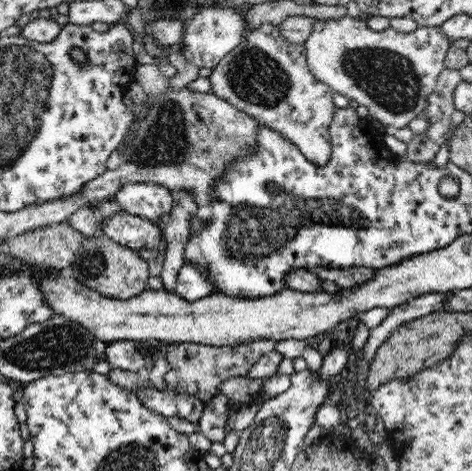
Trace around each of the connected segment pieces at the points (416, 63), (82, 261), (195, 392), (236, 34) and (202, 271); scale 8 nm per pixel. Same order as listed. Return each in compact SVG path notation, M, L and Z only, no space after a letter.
M350 16L342 17L337 21L320 21L314 20L314 28L310 32L310 36L303 43L306 47L306 60L308 61L308 68L312 71L312 74L324 84L327 84L331 89L334 89L335 93L342 94L350 100L355 100L360 106L364 106L368 111L370 119L374 119L384 127L390 130L395 130L397 128L406 128L410 124L411 120L414 120L417 116L421 116L428 106L428 98L430 94L434 92L437 78L439 74L445 69L445 54L449 49L452 41L438 27L417 27L410 32L400 32L393 27L388 27L382 31L372 31L366 26L366 20L364 19L353 19Z
M106 235L84 239L68 272L82 286L108 298L129 299L148 289L149 266L132 249L126 248Z
M258 340L236 346L206 346L194 342L182 342L182 344L162 345L161 349L172 368L165 376L165 384L176 394L190 393L202 404L216 394L216 386L222 381L232 376L244 376L259 358L275 350L275 341Z
M215 5L214 7L202 9L190 19L190 24L184 31L184 42L181 49L190 62L196 64L198 68L213 69L248 34L243 28L243 15L234 11L236 9L237 7L232 9L224 7L221 9L219 5Z
M185 262L178 272L178 286L176 286L175 293L188 302L196 302L219 292L218 285L210 279L208 267Z

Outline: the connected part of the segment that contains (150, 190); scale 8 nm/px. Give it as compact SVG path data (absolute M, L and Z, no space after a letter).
M145 183L126 186L111 201L118 202L130 215L156 222L172 210L174 199L168 189Z

